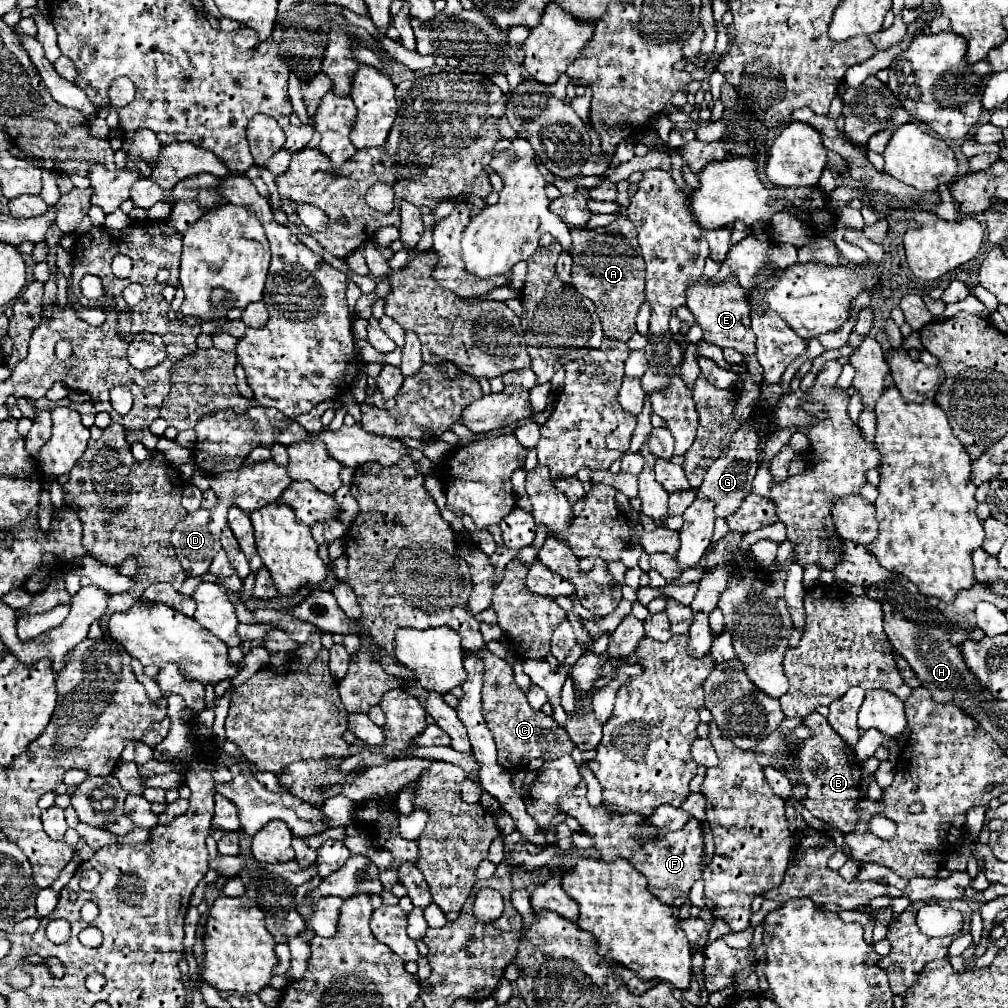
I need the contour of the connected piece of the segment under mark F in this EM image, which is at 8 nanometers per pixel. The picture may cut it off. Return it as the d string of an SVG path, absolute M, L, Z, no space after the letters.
M565 796L561 798L561 802L557 802L557 806L561 806L563 814L579 820L581 828L595 840L595 848L599 850L601 860L615 862L617 858L625 858L627 862L631 862L631 866L637 868L647 878L649 892L655 894L661 902L673 906L675 898L685 900L693 882L701 878L703 868L699 866L699 862L703 856L703 842L701 842L701 824L697 818L691 816L689 824L685 824L681 830L677 832L661 830L659 840L641 844L637 838L631 838L635 836L635 830L641 828L641 824L645 824L643 816L639 814L625 814L625 816L607 814L603 806L591 808L587 798L577 798L577 796Z

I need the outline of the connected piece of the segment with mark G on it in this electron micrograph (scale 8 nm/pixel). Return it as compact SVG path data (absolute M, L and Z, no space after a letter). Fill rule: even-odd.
M739 426L733 434L733 440L729 442L729 446L725 446L725 450L721 452L721 456L711 464L711 468L705 474L705 480L701 484L701 488L697 490L697 498L699 500L713 500L715 506L715 515L717 518L725 519L733 514L733 510L737 510L737 506L741 506L741 502L751 494L751 482L757 474L757 430L755 426Z

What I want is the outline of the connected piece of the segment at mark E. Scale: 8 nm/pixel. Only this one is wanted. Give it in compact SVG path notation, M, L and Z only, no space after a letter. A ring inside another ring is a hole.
M699 280L697 284L689 286L685 306L691 310L697 324L701 326L703 340L719 348L735 348L737 352L741 352L745 356L751 378L759 384L763 380L763 370L761 370L761 364L757 362L755 334L751 330L751 318L749 318L749 304L741 286L735 280L725 282L721 286L709 286L707 280Z

